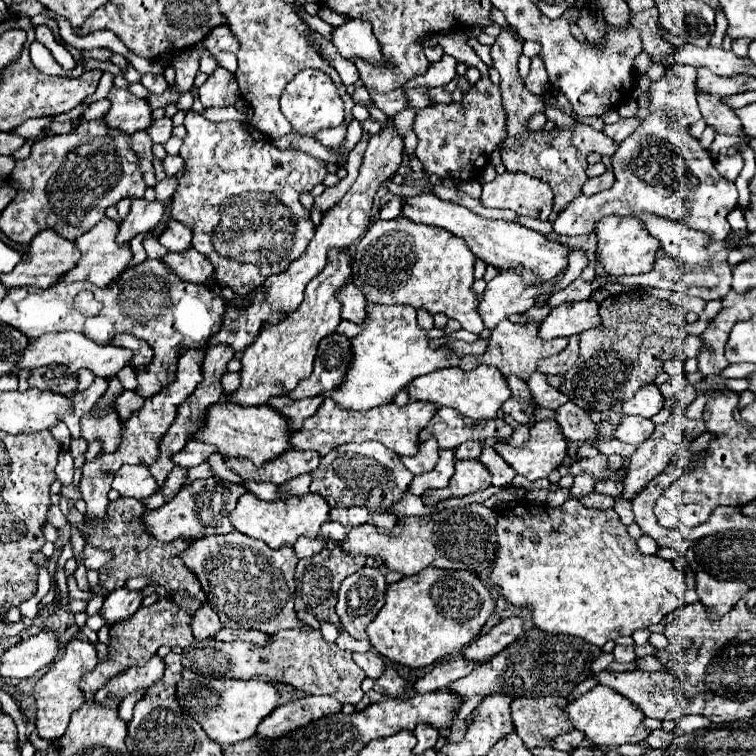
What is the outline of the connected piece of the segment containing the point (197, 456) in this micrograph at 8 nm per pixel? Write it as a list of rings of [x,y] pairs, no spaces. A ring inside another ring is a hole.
[[[189,440],[187,446],[173,456],[173,462],[179,464],[179,466],[185,466],[185,468],[191,468],[191,466],[197,466],[205,460],[209,460],[209,456],[217,452],[213,450],[213,446],[209,446],[207,442],[197,442],[197,440]]]

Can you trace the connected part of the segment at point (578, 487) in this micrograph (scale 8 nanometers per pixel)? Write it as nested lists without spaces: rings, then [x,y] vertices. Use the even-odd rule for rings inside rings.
[[[587,474],[575,476],[575,482],[571,486],[571,496],[573,498],[581,498],[581,496],[593,492],[593,484],[595,484],[595,480],[591,476],[587,476]]]

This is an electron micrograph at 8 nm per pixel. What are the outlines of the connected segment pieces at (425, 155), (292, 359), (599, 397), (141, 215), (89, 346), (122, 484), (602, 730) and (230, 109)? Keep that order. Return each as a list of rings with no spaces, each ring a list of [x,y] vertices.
[[[481,78],[461,102],[431,104],[413,122],[417,134],[417,158],[427,174],[439,178],[451,178],[455,182],[467,182],[477,178],[487,166],[489,156],[505,142],[505,110],[501,106],[501,92],[489,78]]]
[[[333,250],[329,252],[329,262],[327,266],[323,268],[321,274],[317,274],[305,288],[305,300],[301,302],[301,306],[291,312],[281,324],[277,326],[265,326],[265,330],[257,336],[257,340],[247,346],[243,350],[243,356],[241,356],[241,370],[239,370],[239,378],[241,378],[241,384],[235,392],[229,392],[225,394],[225,400],[231,400],[233,404],[239,404],[239,406],[261,406],[261,404],[267,404],[271,396],[277,396],[277,394],[285,394],[285,388],[281,382],[291,382],[291,390],[293,386],[297,386],[297,382],[301,378],[309,378],[309,374],[313,372],[313,360],[315,360],[315,352],[317,352],[317,344],[319,340],[323,340],[327,334],[331,334],[337,324],[341,322],[341,302],[335,298],[335,292],[345,284],[349,282],[349,276],[351,276],[351,266],[349,266],[349,252],[347,250]]]
[[[623,292],[617,296],[609,296],[601,304],[601,326],[593,330],[585,330],[581,334],[581,350],[579,360],[573,364],[573,368],[563,376],[563,384],[559,390],[569,396],[571,402],[575,402],[579,408],[585,410],[611,410],[621,406],[621,402],[627,402],[633,398],[633,394],[647,384],[653,384],[655,376],[663,372],[665,360],[677,356],[685,344],[685,310],[675,306],[669,300],[659,300],[645,292]]]
[[[131,198],[131,212],[123,220],[121,230],[117,234],[117,242],[129,242],[139,232],[147,232],[159,224],[165,214],[165,202],[147,200],[147,198]]]
[[[59,332],[59,334],[45,334],[37,340],[33,340],[29,344],[29,348],[23,352],[21,360],[19,360],[19,370],[33,370],[39,366],[47,366],[51,362],[57,364],[65,364],[69,370],[73,370],[75,374],[81,368],[89,368],[95,376],[103,376],[103,378],[111,378],[115,376],[123,366],[127,366],[133,358],[133,352],[121,346],[113,346],[113,344],[95,344],[91,342],[87,336],[77,334],[77,332]]]
[[[125,464],[113,476],[113,488],[121,496],[129,496],[129,498],[135,498],[135,500],[145,500],[157,490],[157,482],[151,476],[147,466]]]
[[[595,686],[587,694],[569,702],[567,714],[569,714],[569,720],[573,722],[575,730],[583,732],[585,738],[595,746],[637,744],[637,742],[645,742],[645,738],[649,736],[649,728],[643,726],[643,712],[637,710],[619,692],[615,692],[607,686]]]
[[[234,106],[206,108],[203,116],[212,122],[235,120],[245,122],[247,117]]]

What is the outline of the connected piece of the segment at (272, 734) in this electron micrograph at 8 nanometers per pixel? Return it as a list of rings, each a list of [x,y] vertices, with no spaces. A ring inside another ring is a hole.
[[[305,696],[273,710],[273,714],[257,726],[257,734],[261,734],[261,738],[281,738],[281,734],[289,734],[289,730],[299,730],[301,726],[307,726],[317,718],[337,714],[339,710],[341,704],[335,698]]]

